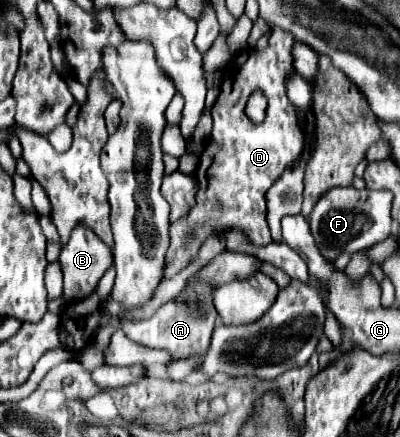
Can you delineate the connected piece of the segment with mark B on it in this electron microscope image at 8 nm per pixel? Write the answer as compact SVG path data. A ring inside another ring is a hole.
M76 224L70 234L70 240L62 246L60 264L64 272L64 298L68 302L78 302L96 288L102 274L110 268L112 256L110 256L110 248L96 236L94 230L90 230L84 224Z

